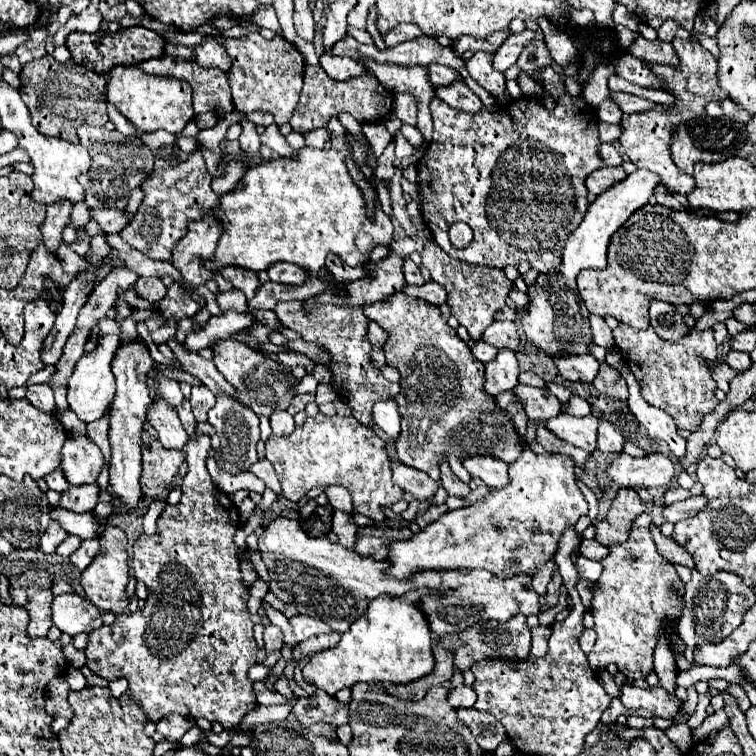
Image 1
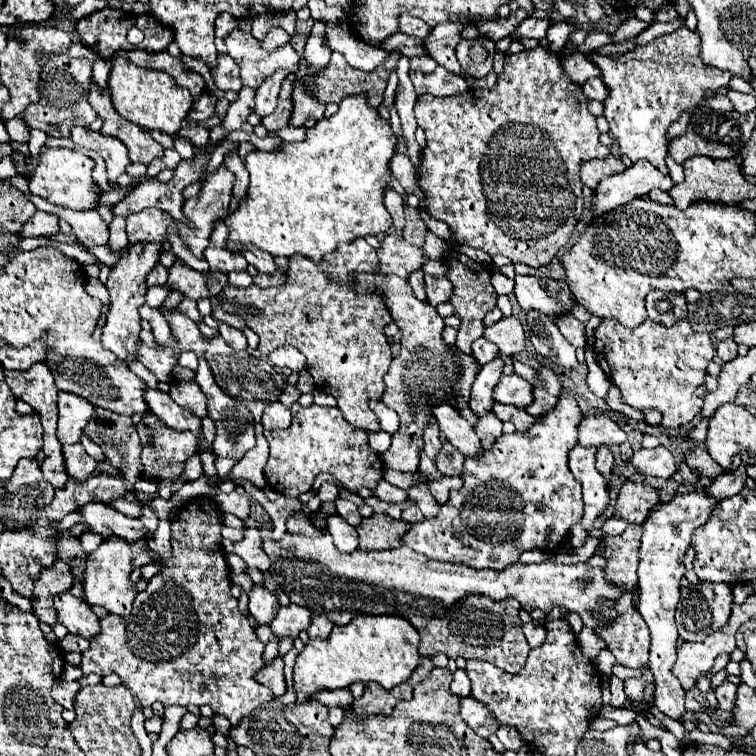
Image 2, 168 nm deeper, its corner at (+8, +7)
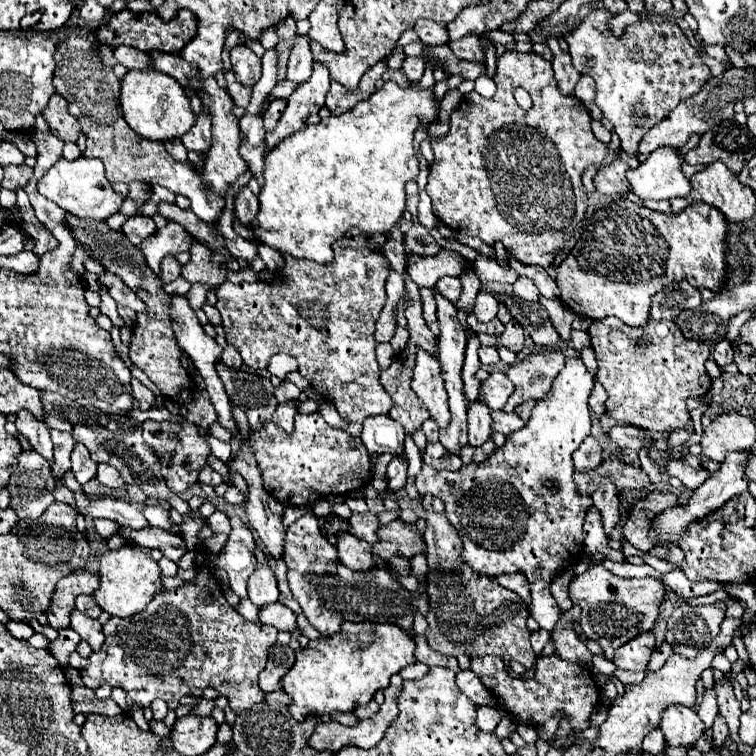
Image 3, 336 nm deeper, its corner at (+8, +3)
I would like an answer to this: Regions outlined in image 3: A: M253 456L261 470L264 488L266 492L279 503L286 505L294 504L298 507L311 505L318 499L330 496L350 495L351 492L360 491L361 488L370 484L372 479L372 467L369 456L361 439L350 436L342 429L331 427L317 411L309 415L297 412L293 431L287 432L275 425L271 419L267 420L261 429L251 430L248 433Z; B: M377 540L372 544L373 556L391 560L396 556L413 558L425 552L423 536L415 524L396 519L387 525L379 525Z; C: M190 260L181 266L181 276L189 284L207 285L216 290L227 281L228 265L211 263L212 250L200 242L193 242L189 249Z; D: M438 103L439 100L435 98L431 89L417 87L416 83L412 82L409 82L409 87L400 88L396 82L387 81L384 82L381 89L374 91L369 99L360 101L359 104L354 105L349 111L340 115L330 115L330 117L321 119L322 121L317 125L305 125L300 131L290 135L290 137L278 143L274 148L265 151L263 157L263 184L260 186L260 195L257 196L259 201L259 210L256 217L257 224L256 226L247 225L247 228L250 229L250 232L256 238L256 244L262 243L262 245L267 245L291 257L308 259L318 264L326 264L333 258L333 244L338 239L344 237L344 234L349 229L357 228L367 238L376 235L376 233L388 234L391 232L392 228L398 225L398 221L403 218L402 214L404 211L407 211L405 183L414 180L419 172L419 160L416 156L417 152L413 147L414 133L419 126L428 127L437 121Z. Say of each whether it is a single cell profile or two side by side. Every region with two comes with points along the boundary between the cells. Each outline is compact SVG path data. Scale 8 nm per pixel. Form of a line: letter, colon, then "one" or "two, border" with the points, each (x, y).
A: one
B: one
C: one
D: one

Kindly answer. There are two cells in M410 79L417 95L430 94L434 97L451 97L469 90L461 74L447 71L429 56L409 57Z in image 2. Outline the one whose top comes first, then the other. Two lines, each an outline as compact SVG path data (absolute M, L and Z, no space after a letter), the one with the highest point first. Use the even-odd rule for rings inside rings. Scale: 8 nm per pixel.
M429 56L409 57L409 65L410 69L415 72L431 72L437 67L436 60Z
M437 65L431 72L409 71L413 88L417 95L430 94L434 97L451 97L460 95L465 90L469 90L465 79L461 74L447 71L444 67Z

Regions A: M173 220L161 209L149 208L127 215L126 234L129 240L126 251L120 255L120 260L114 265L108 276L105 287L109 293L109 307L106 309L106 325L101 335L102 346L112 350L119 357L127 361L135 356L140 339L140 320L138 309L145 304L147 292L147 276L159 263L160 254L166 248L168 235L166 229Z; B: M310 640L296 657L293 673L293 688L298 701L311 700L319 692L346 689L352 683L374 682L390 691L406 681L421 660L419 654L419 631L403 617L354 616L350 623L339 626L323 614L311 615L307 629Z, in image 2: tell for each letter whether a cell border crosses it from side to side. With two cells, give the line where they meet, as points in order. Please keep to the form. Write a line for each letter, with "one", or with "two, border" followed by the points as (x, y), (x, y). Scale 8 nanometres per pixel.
A: two, border (165, 243), (152, 240), (129, 244)
B: two, border (335, 625), (327, 636), (310, 638)

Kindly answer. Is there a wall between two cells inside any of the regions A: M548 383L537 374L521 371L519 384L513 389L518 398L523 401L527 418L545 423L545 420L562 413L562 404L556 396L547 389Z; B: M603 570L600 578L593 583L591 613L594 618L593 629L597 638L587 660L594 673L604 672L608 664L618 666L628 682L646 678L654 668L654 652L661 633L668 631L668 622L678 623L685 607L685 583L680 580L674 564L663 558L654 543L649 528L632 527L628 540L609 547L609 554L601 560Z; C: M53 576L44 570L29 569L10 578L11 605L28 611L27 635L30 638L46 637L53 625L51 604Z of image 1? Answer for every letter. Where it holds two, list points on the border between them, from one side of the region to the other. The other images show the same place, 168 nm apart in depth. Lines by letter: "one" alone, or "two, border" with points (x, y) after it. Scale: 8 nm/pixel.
A: two, border (519, 383), (533, 385), (546, 388)
B: one
C: one

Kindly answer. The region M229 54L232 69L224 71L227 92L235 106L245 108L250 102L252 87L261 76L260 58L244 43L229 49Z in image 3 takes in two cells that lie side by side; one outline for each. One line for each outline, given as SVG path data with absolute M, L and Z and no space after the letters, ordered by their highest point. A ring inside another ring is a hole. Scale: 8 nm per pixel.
M244 43L229 49L229 54L236 80L242 85L252 88L261 76L260 58Z
M232 69L224 71L224 78L227 83L227 92L230 94L231 99L233 99L235 106L241 108L247 107L250 102L252 88L239 83Z

